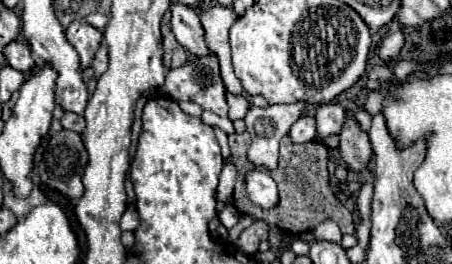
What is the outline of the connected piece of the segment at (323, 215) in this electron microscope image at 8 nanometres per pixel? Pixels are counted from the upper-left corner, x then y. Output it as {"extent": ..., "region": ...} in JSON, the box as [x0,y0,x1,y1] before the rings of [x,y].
{"extent":[229,131,355,235],"region":[[[247,131],[245,133],[229,135],[229,147],[231,147],[233,163],[235,163],[235,167],[239,167],[239,175],[237,175],[237,183],[235,183],[235,193],[233,193],[233,203],[235,203],[239,213],[251,215],[253,219],[261,219],[261,221],[281,229],[287,235],[289,233],[291,235],[299,235],[299,233],[311,231],[313,227],[317,227],[325,219],[333,219],[339,225],[341,233],[351,233],[351,235],[355,233],[353,215],[335,199],[335,195],[333,195],[331,187],[329,187],[329,171],[327,171],[329,151],[327,151],[327,147],[323,143],[309,141],[309,143],[295,145],[287,137],[281,139],[279,167],[271,173],[275,183],[279,185],[279,205],[275,205],[273,209],[257,207],[255,203],[249,201],[249,197],[245,193],[245,173],[251,167],[251,163],[247,159],[247,149],[249,149],[249,135],[247,135]]]}

